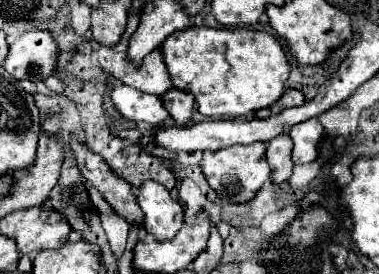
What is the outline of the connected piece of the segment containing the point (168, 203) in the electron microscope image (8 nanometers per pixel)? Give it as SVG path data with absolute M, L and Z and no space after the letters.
M156 181L140 185L138 205L144 211L144 229L158 241L172 239L180 225L184 225L184 211L180 203L174 201L168 189Z

